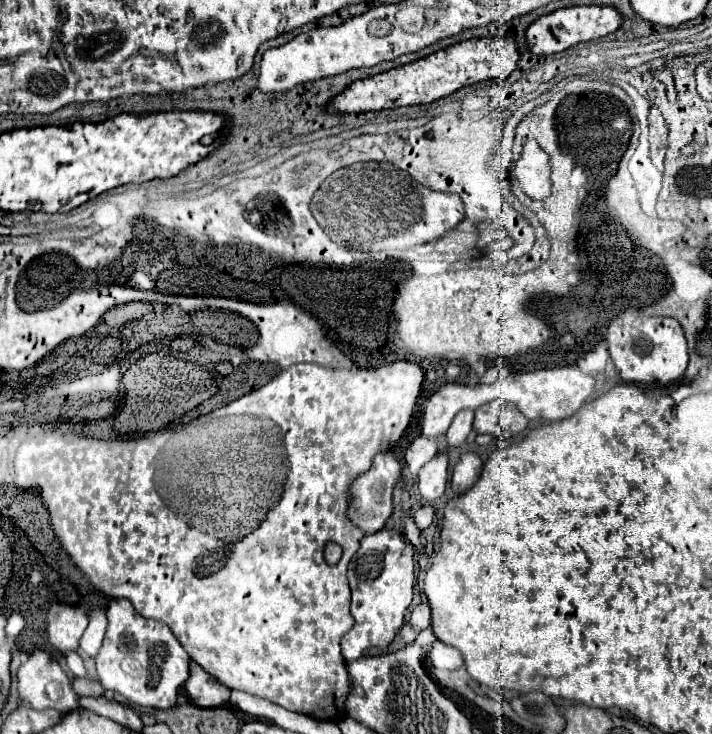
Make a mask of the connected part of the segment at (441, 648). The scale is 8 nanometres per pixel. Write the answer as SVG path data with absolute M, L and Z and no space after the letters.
M434 641L432 651L430 651L430 659L436 667L442 667L442 669L448 669L448 671L462 667L462 663L464 663L462 653L456 647L446 645L442 641Z

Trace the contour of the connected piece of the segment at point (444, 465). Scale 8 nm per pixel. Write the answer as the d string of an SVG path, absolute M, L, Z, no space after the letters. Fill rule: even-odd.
M436 453L434 459L430 459L418 473L418 491L426 501L434 501L444 495L446 489L446 473L448 469L448 455Z

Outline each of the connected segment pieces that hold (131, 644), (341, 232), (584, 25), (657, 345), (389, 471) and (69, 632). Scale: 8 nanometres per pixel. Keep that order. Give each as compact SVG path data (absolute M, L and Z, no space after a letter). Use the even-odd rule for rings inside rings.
M128 599L110 601L106 637L96 655L96 671L106 689L122 693L136 705L170 709L176 705L178 687L188 679L188 663L188 653L164 623L144 619Z
M354 163L352 167L332 173L316 191L312 199L312 213L320 221L320 227L336 241L338 245L356 245L356 249L406 249L412 245L424 245L436 241L446 231L454 229L456 223L464 219L464 203L452 193L432 191L418 181L414 181L406 171L394 167L392 163Z
M584 5L584 7L566 7L566 9L558 9L550 15L540 17L538 21L534 21L528 27L526 39L528 39L528 47L534 55L546 55L546 53L560 53L566 51L568 47L574 47L576 43L582 41L592 41L592 39L600 39L604 35L614 33L620 25L622 25L624 17L618 9L610 7L610 5Z
M626 309L616 315L608 327L606 341L610 357L626 383L644 383L644 385L672 385L676 383L688 365L686 337L680 323L672 317L644 317L636 315L634 309Z
M378 453L374 457L374 463L368 473L362 473L354 483L352 483L352 503L350 503L350 521L356 523L364 533L374 533L380 531L388 517L392 515L392 489L396 483L396 477L400 475L400 463L392 453Z
M52 603L46 619L48 619L46 633L50 645L60 653L78 651L78 641L88 625L84 607Z

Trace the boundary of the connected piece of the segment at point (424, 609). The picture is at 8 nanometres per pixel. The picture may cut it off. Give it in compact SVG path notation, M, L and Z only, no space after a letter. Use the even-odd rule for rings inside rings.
M422 599L410 613L410 623L416 631L422 631L430 625L430 607L428 607L428 601Z

